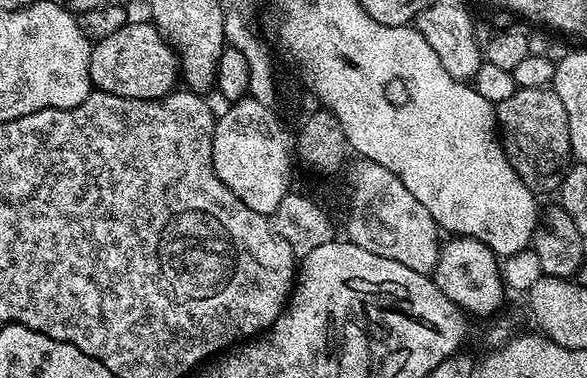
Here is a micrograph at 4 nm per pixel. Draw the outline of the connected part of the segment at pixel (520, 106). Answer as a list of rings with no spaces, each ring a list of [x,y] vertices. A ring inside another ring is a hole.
[[[516,87],[515,92],[505,98],[505,102],[497,105],[495,119],[503,153],[507,155],[513,170],[517,170],[525,186],[529,186],[536,194],[554,193],[563,180],[571,156],[569,118],[554,87]]]

